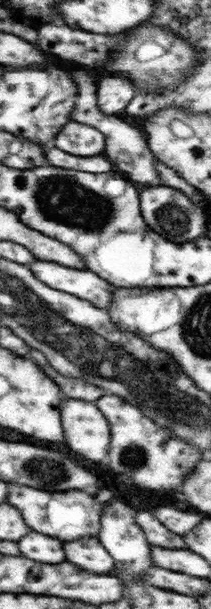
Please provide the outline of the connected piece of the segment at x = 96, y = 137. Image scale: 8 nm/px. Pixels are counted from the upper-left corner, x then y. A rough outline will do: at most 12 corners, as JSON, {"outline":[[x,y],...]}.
{"outline":[[73,121],[55,147],[71,155],[103,153],[105,135]]}

